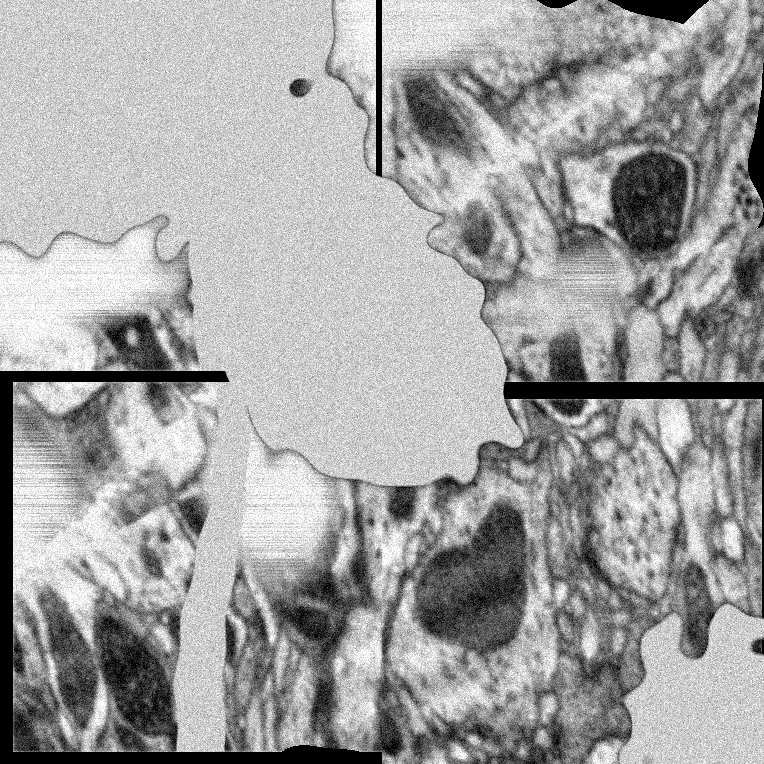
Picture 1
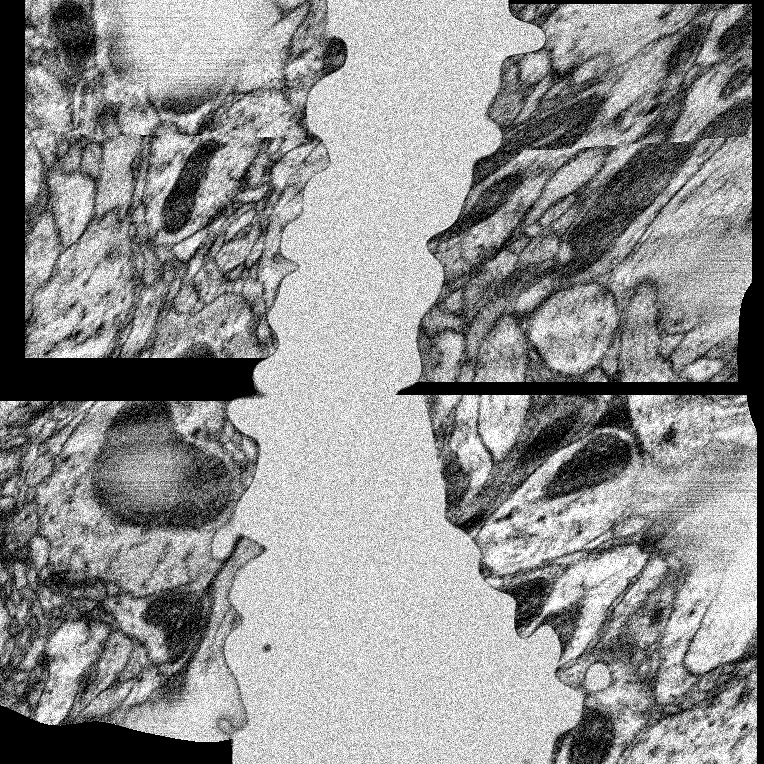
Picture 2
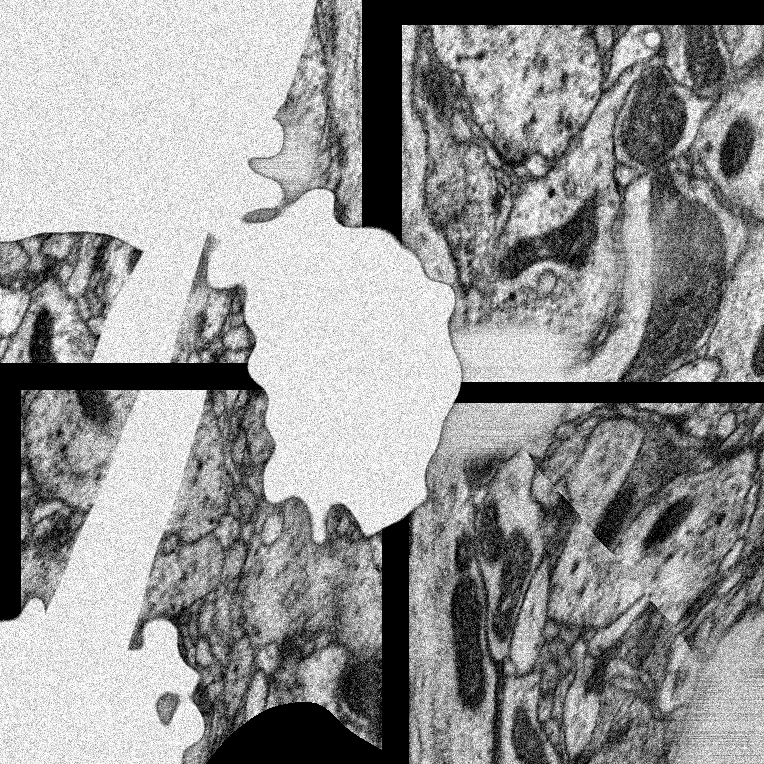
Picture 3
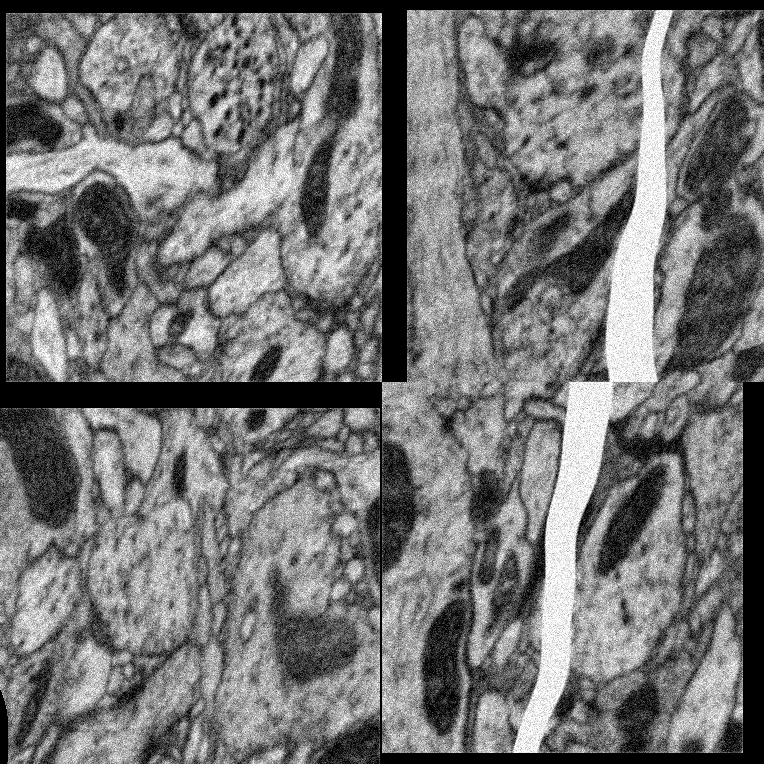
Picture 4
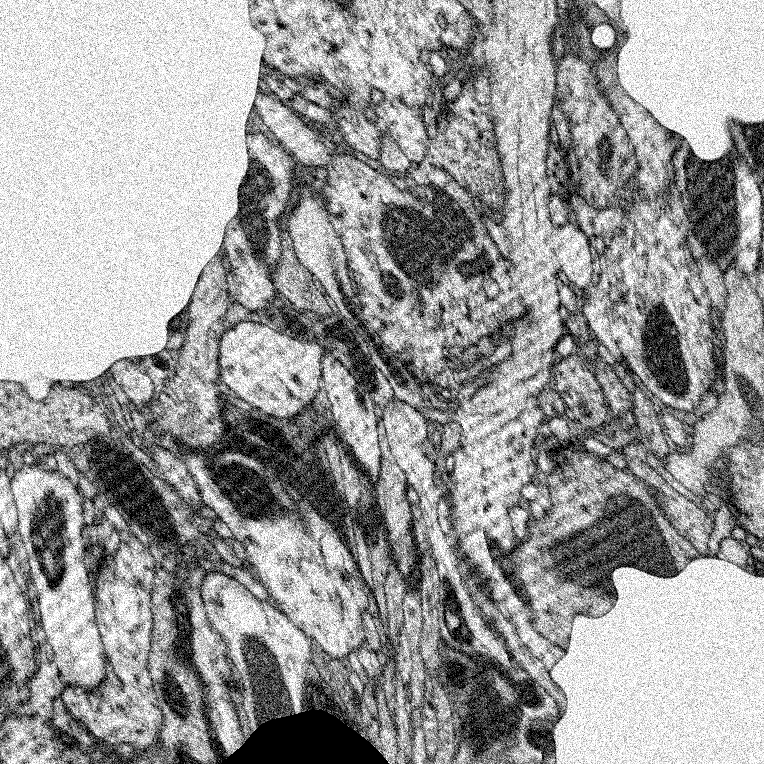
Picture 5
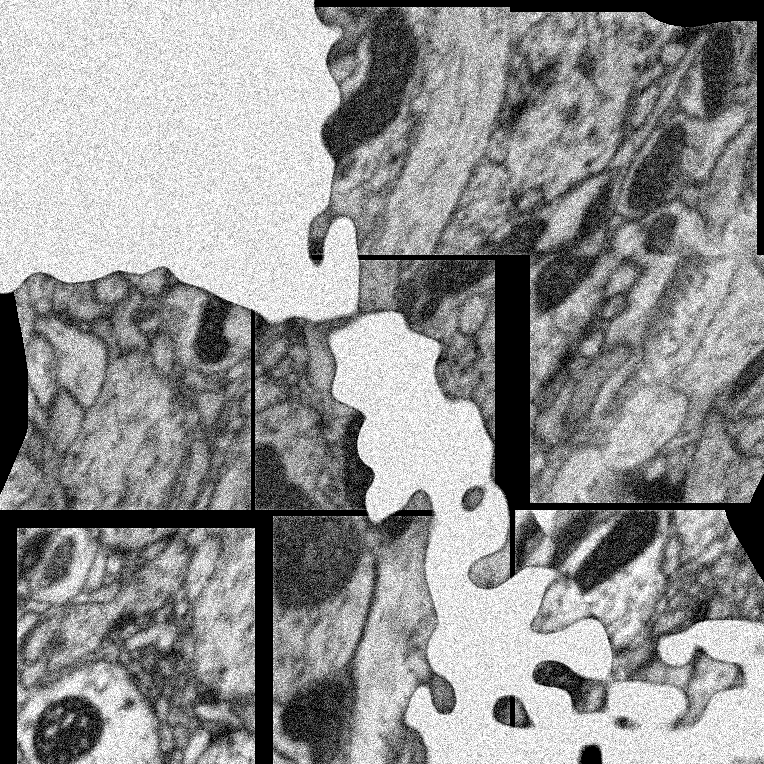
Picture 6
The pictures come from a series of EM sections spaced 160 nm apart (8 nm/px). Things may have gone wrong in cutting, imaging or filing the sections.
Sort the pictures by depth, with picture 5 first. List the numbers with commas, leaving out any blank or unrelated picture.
5, 1, 2, 6, 4, 3

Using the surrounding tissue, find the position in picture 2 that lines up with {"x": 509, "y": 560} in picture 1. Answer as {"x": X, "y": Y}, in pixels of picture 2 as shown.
{"x": 107, "y": 445}

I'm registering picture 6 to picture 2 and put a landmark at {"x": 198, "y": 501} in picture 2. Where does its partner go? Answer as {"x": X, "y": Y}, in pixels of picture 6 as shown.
{"x": 326, "y": 569}

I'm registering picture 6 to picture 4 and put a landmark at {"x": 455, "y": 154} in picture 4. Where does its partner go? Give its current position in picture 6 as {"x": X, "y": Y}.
{"x": 481, "y": 156}

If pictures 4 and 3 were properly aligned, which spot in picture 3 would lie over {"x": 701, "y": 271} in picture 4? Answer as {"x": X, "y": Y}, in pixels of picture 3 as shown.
{"x": 655, "y": 255}

